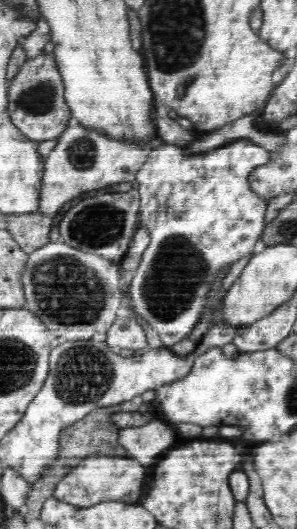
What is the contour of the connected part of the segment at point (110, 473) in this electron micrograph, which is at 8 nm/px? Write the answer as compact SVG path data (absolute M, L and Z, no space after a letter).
M130 455L86 457L58 484L53 497L78 507L89 507L106 501L137 503L142 498L146 468Z

